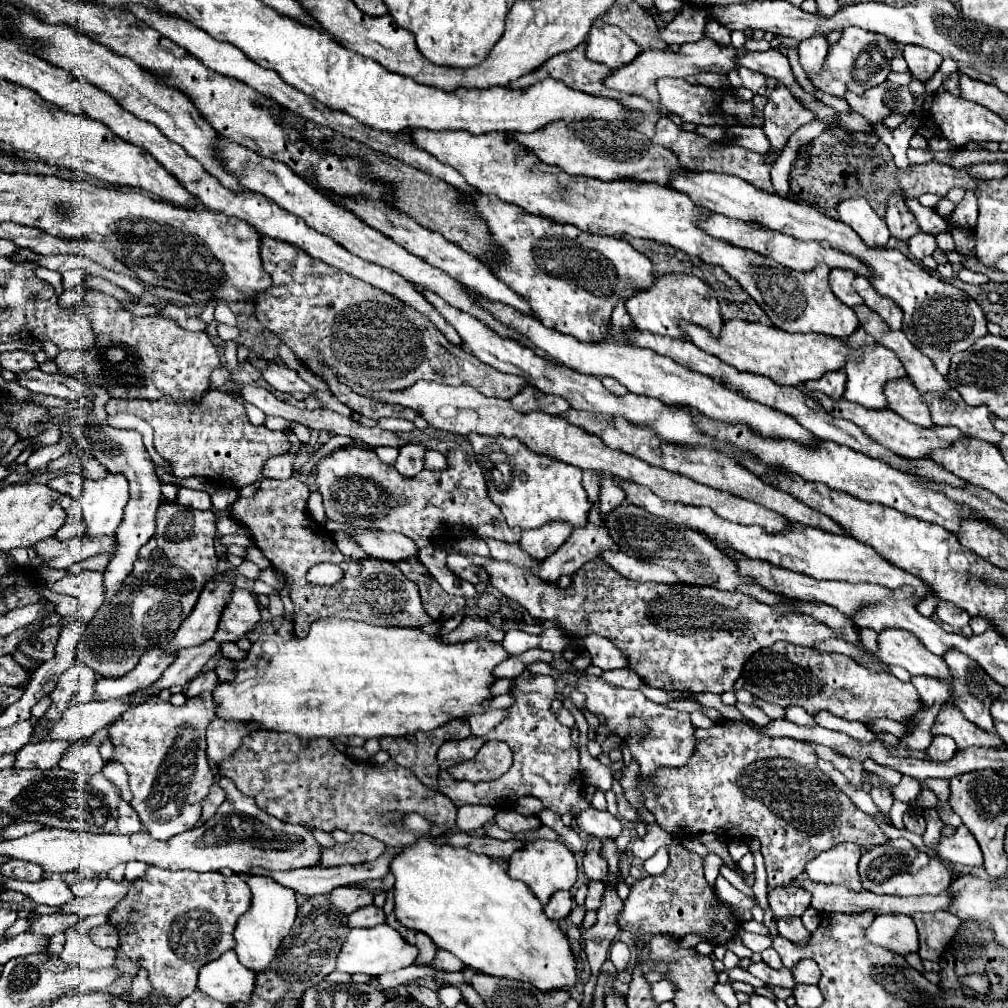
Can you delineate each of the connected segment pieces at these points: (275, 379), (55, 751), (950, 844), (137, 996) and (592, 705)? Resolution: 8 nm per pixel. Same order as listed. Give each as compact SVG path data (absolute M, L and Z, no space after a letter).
M272 363L268 369L262 371L262 375L274 389L290 393L296 399L306 399L308 395L316 393L316 389L312 385L308 385L306 381L302 381L298 377L298 373L292 371L292 369L286 369L286 367L280 367L280 365Z
M42 741L42 743L26 743L20 751L16 751L14 769L48 769L56 767L60 757L68 751L70 743L66 741Z
M958 827L954 835L940 835L936 847L932 849L940 859L962 863L962 865L982 865L982 851L978 841L966 827Z
M140 968L138 974L132 981L132 991L130 991L131 1003L136 1003L139 1000L144 999L152 993L151 985L148 981L148 972L144 968Z
M582 675L580 679L572 677L572 685L578 685L578 689L586 695L588 711L602 719L600 731L606 735L610 735L610 733L620 735L622 743L628 745L632 757L638 761L640 773L636 779L636 787L630 791L624 791L624 797L628 799L628 803L634 809L642 809L646 793L654 791L654 787L656 787L650 781L652 775L656 775L656 771L664 769L664 767L682 767L694 755L698 741L694 737L696 727L692 725L690 713L682 713L682 711L670 709L668 705L654 703L654 701L646 699L640 691L614 687L596 675Z

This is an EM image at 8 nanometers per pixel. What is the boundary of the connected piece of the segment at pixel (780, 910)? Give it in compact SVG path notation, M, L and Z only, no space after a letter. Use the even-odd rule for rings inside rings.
M786 885L778 891L768 891L768 901L776 919L802 917L802 913L810 907L810 893L794 885Z

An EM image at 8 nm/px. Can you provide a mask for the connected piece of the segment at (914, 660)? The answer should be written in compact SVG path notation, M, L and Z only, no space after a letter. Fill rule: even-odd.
M882 631L878 635L876 655L886 665L904 667L910 675L926 675L926 677L940 679L942 683L946 683L950 693L954 693L952 673L946 661L926 651L926 647L922 647L922 641L918 641L914 635L906 631Z

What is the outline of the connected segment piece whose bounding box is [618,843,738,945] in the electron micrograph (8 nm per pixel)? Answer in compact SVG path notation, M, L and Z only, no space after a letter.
M680 843L668 845L668 855L670 865L662 875L640 879L630 887L630 895L618 915L618 927L642 935L670 933L676 939L682 939L688 933L700 933L714 945L732 939L738 923L736 911L718 901L714 889L710 889L710 885L706 883L702 857L684 849Z

